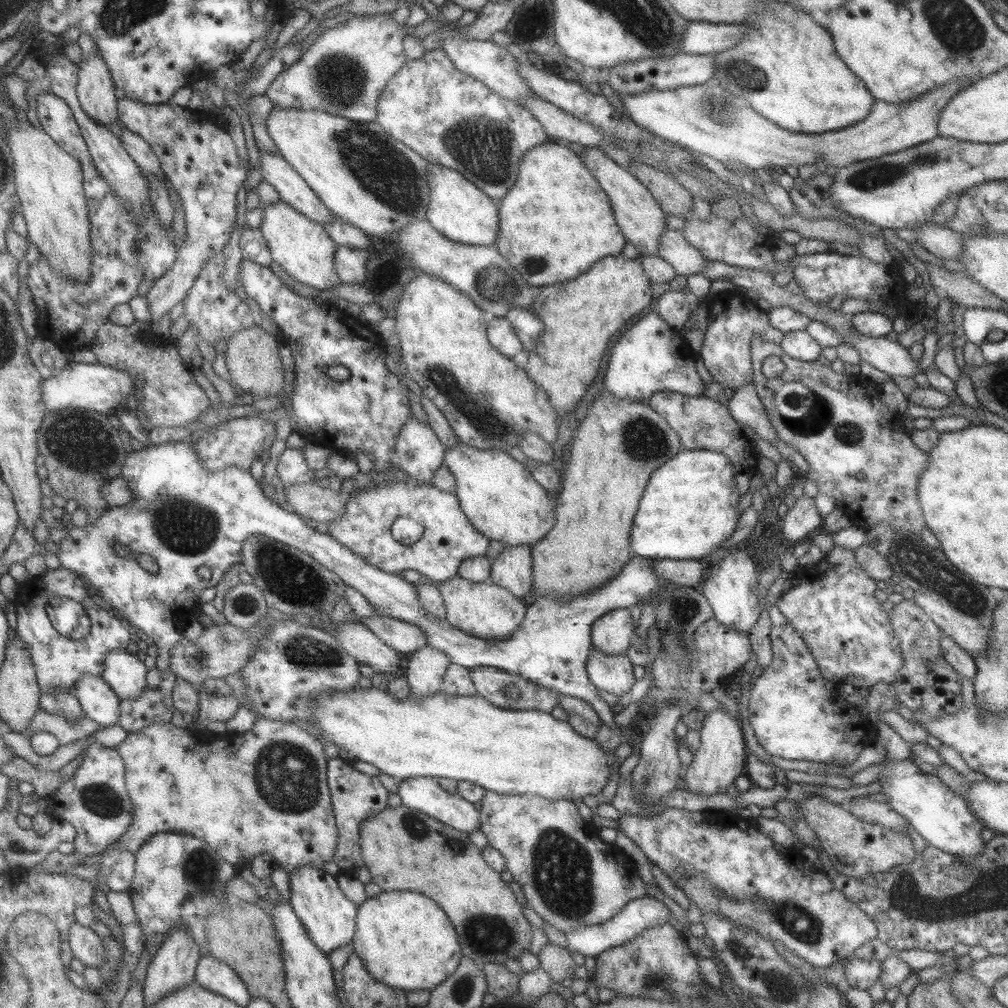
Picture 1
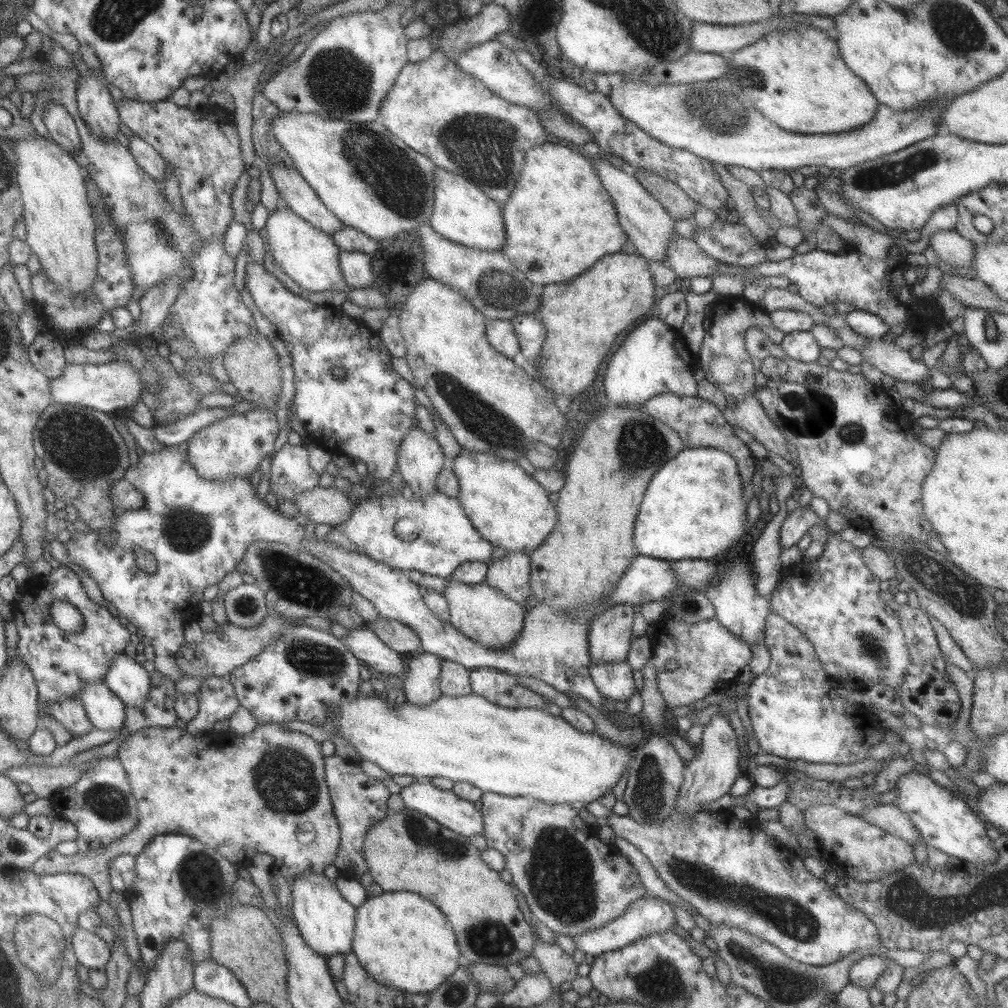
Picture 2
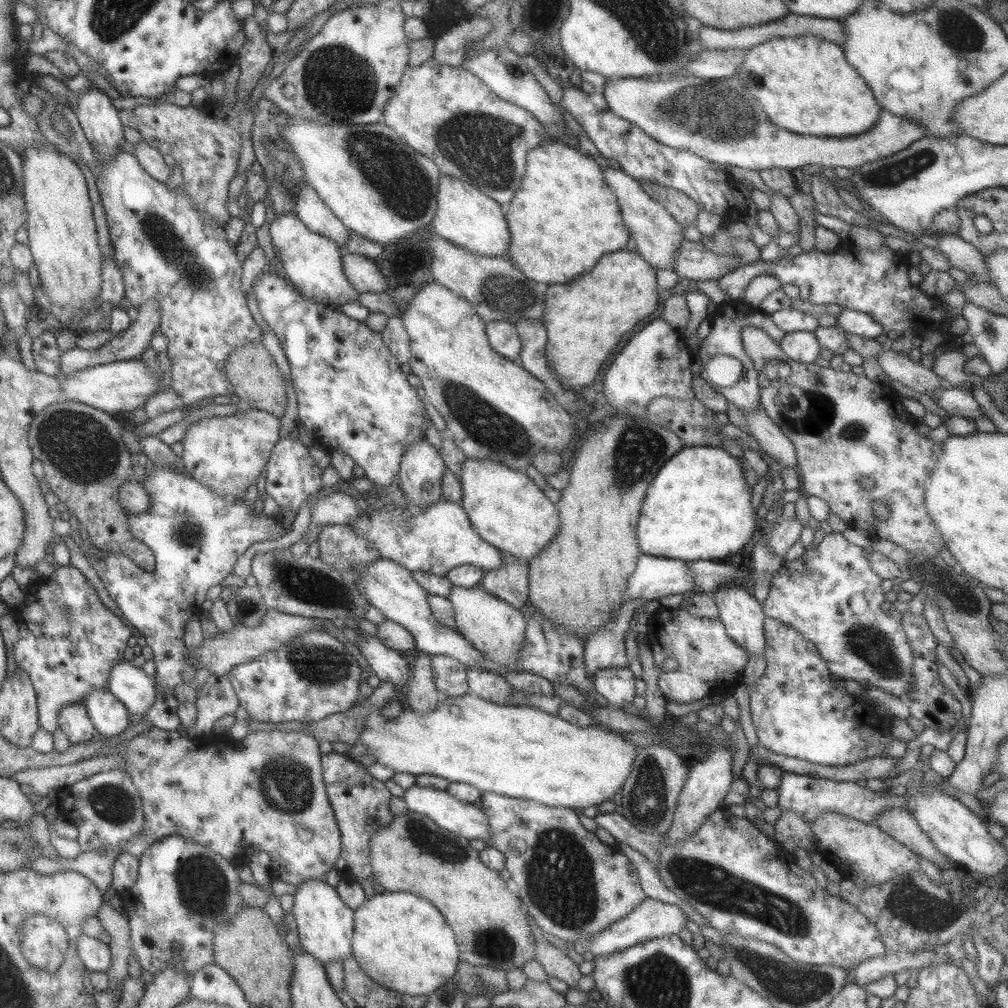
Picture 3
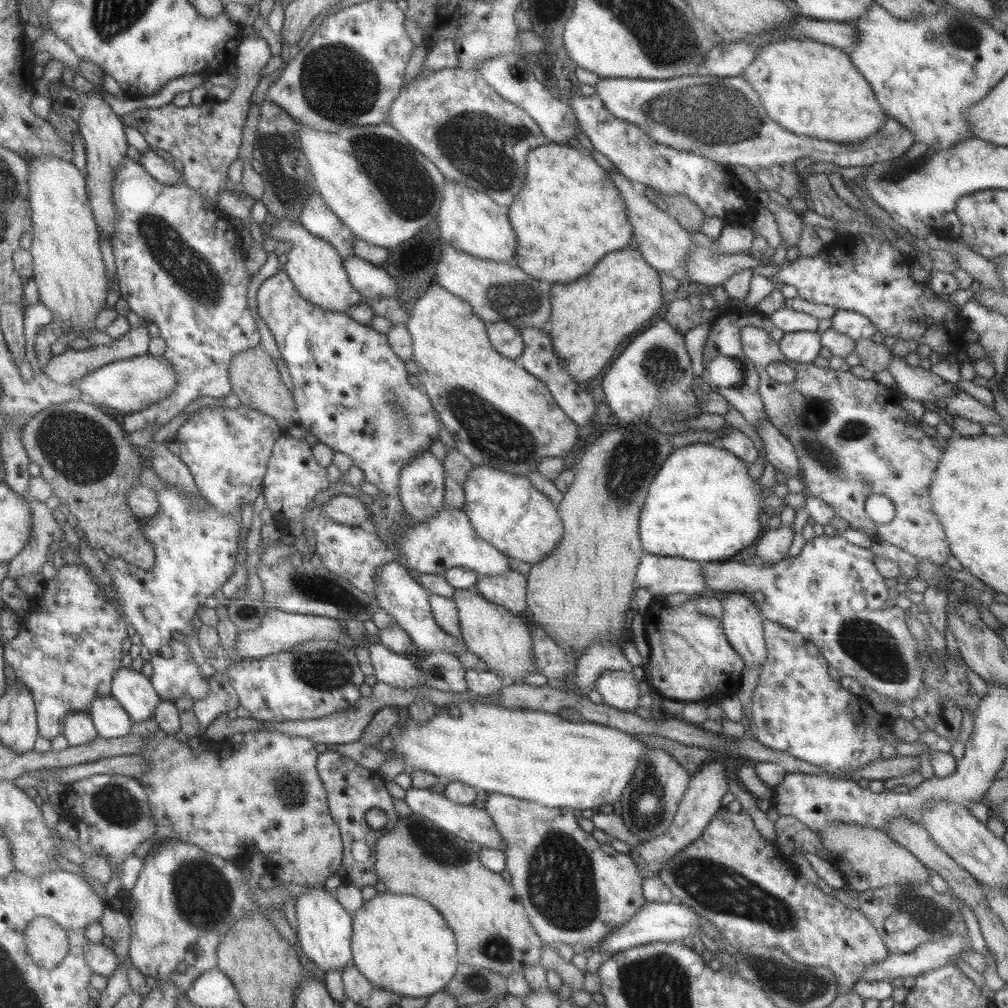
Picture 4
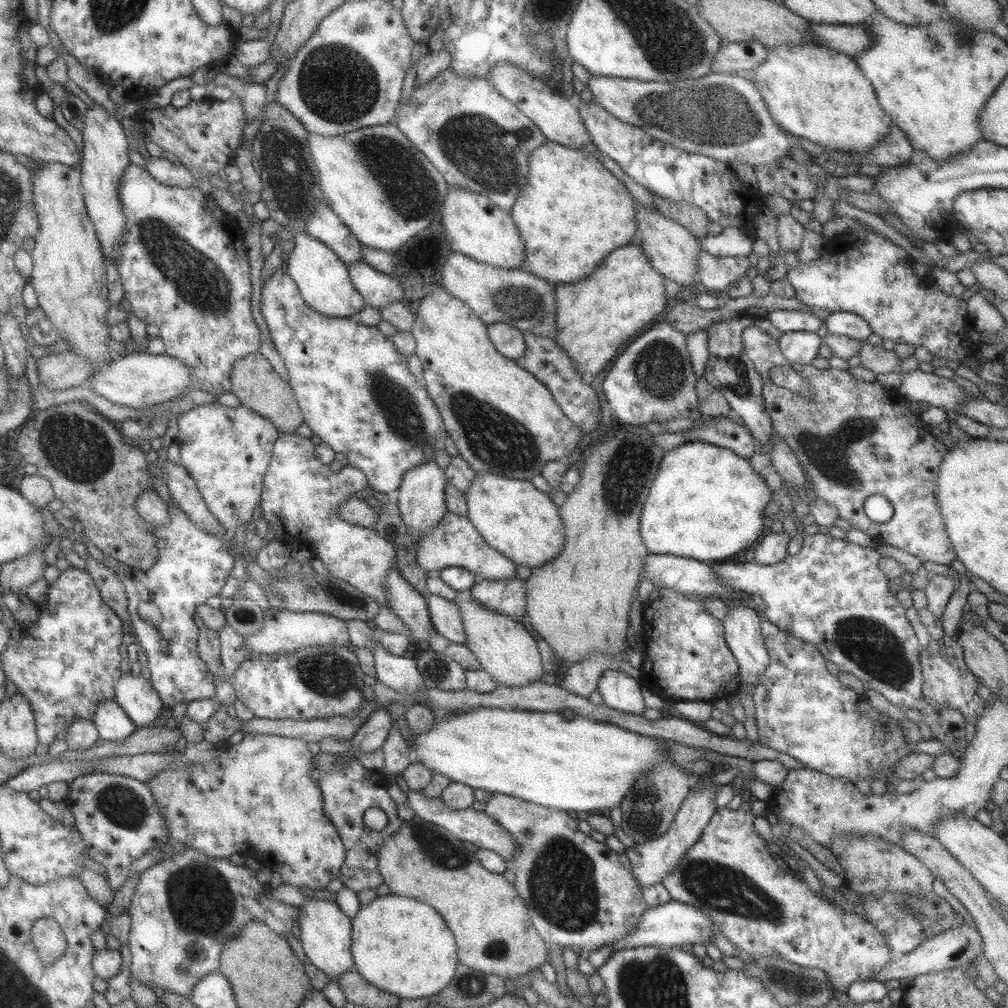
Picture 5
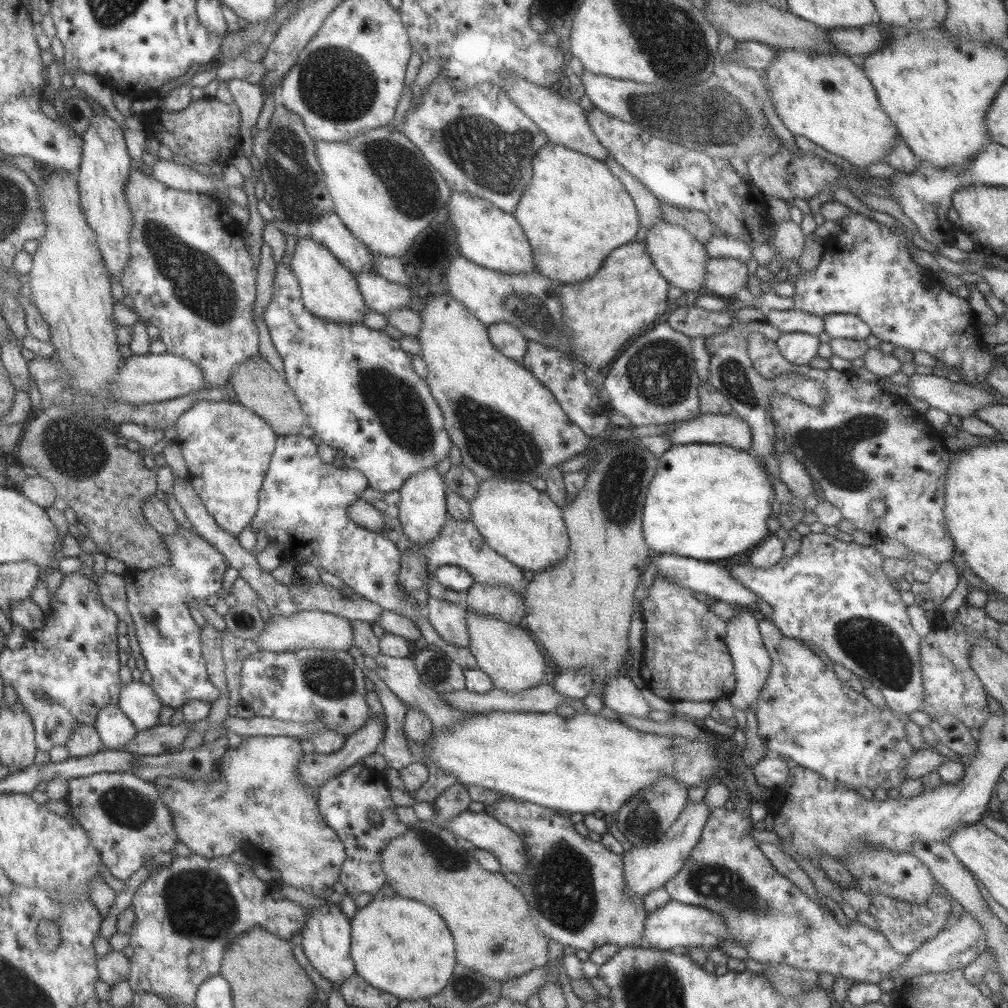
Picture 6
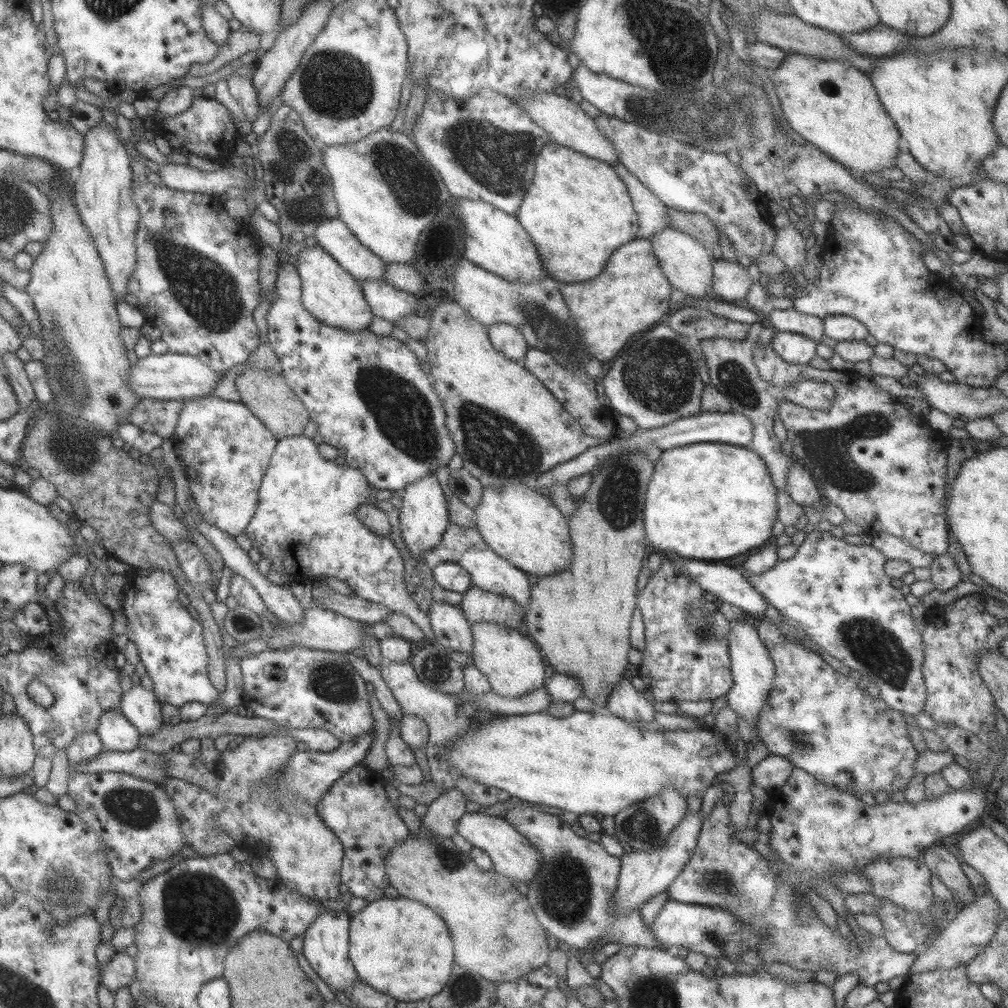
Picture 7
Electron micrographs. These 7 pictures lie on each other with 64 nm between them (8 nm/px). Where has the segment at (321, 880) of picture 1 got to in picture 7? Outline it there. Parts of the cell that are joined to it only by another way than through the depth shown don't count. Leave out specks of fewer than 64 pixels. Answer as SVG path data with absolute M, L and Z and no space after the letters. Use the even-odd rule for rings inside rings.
M327 911L319 913L317 918L309 924L303 933L302 954L317 976L330 988L331 991L341 990L351 987L353 983L359 981L353 963L349 960L349 939L348 926L350 915L345 911Z

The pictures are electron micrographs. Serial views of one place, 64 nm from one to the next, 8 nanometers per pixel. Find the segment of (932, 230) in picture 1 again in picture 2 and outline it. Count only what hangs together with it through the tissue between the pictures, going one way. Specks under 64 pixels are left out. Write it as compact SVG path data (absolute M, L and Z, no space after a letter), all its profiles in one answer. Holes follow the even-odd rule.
M937 230L928 239L928 248L935 253L937 259L951 267L972 269L973 244L954 232L954 230Z

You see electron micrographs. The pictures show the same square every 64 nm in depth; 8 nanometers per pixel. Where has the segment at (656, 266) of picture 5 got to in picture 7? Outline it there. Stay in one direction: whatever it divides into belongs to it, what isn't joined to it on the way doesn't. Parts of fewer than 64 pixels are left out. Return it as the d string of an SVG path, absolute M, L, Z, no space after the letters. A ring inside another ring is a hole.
M669 226L647 240L651 244L658 268L673 289L680 290L686 299L715 297L711 290L712 262L715 259L709 249L705 249L693 237Z

